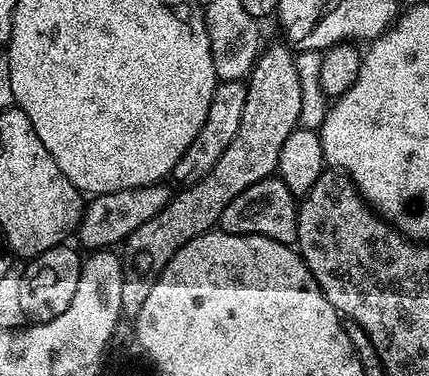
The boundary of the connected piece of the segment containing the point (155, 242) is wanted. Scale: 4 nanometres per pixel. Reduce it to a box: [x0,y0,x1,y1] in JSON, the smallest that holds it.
[120,42,301,317]

